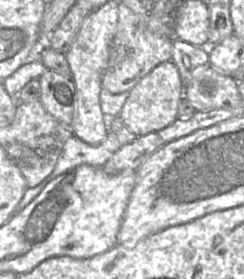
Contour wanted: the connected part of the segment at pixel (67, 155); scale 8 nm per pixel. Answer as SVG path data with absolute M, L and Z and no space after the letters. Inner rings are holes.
M108 132L106 138L97 145L88 144L72 135L64 144L48 181L83 164L103 168L121 146L120 139L114 132Z

